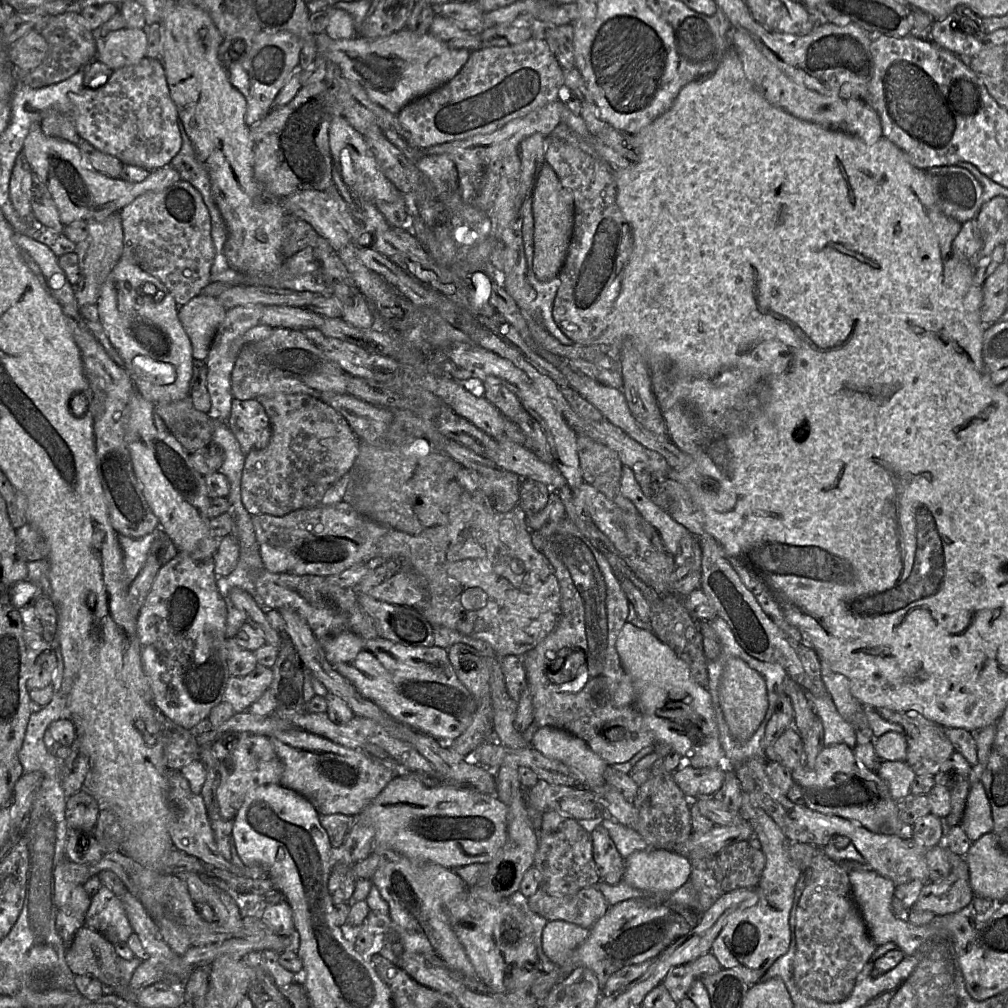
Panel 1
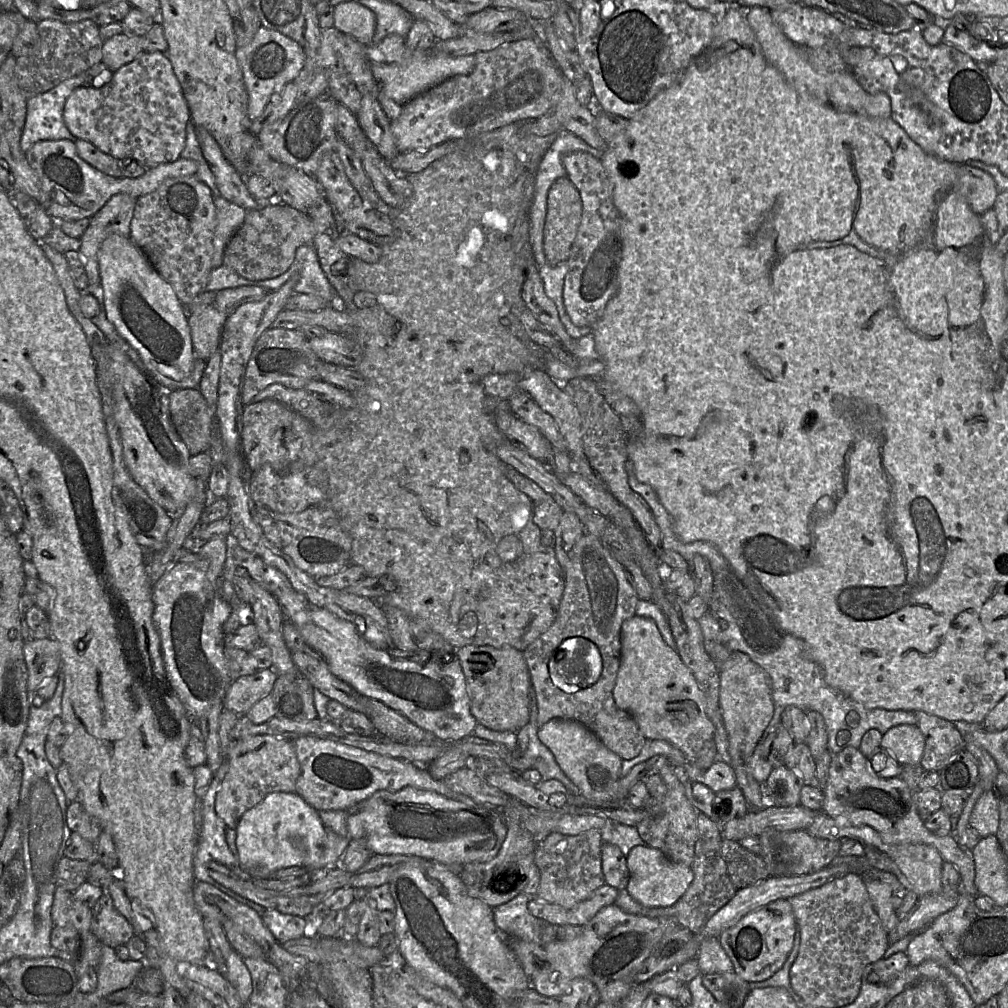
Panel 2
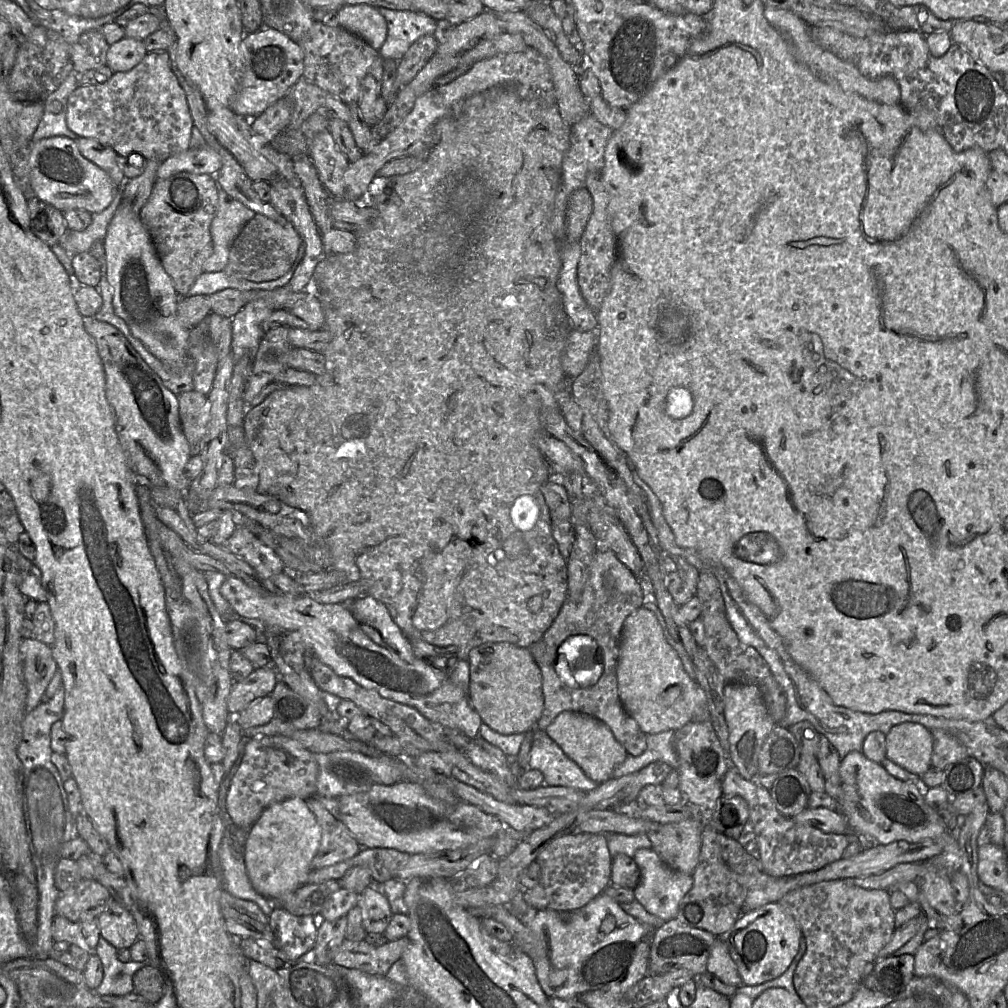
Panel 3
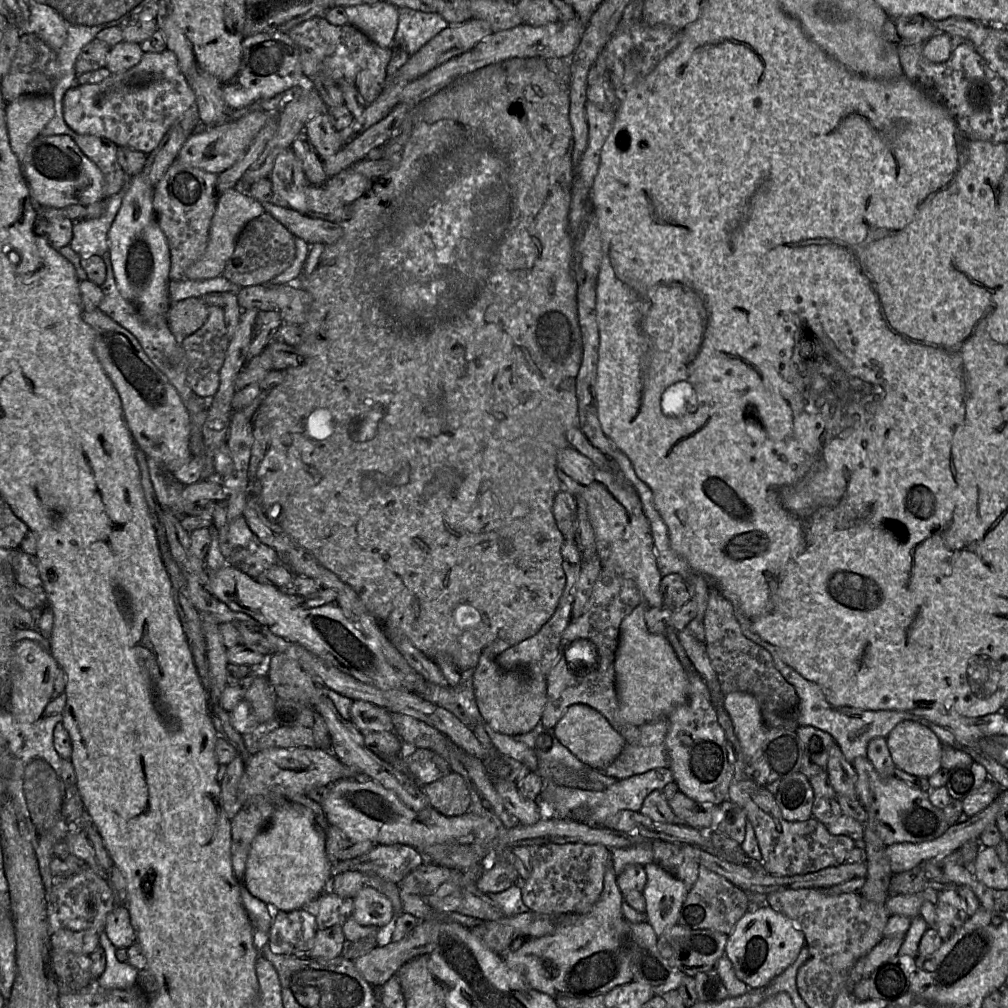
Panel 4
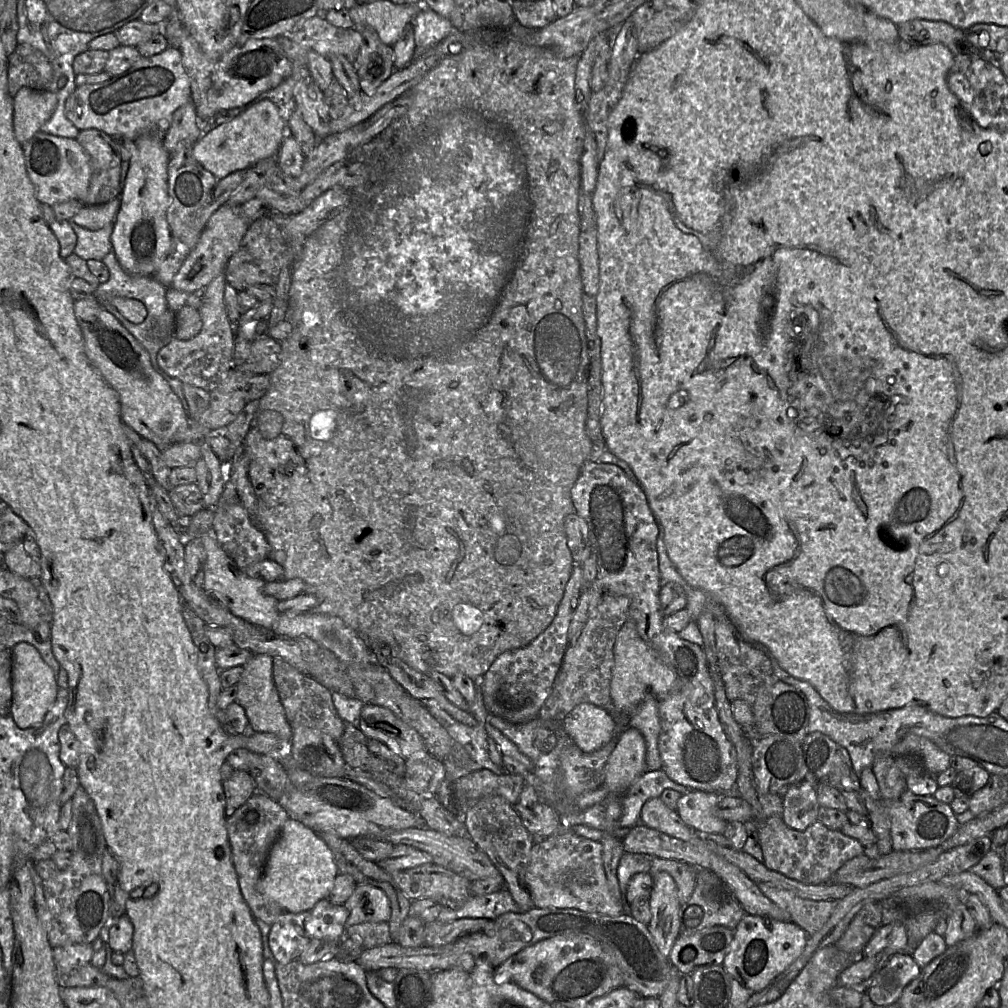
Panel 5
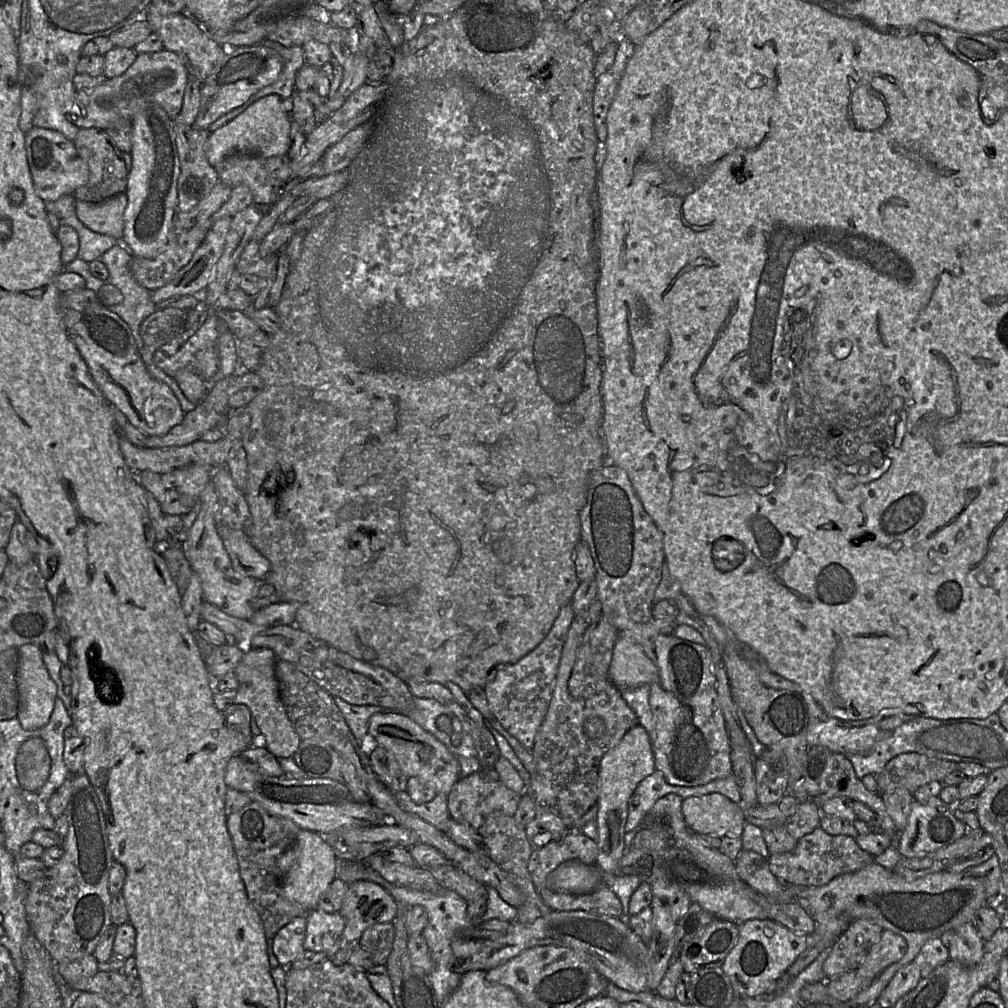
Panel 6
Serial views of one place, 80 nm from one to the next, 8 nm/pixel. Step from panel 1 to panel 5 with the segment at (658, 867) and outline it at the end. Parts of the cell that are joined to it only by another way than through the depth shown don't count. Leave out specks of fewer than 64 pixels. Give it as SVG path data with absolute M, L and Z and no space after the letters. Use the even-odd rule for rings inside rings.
M667 872L654 874L652 881L652 890L648 899L651 911L648 928L658 950L664 957L668 958L672 946L679 936L679 912L682 904L679 901L677 885Z

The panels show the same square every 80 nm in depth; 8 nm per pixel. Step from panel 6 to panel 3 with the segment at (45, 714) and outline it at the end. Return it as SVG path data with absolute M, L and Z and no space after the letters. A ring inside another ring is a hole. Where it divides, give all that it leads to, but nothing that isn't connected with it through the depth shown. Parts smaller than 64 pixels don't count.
M34 638L22 639L20 653L27 688L26 710L36 708L44 701L45 690L58 666L52 656L50 645Z

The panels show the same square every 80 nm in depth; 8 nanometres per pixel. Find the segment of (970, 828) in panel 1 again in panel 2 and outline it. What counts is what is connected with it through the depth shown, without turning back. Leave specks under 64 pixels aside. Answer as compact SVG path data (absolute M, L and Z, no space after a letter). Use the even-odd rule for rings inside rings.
M984 791L977 800L969 818L969 827L981 838L996 834L999 827L999 810L991 791Z

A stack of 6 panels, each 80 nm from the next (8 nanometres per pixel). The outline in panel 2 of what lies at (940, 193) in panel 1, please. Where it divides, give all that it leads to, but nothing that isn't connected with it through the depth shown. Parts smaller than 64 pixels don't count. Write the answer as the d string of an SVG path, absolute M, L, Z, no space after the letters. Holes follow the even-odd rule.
M968 165L959 167L959 189L972 211L978 215L992 209L1000 194L989 173Z

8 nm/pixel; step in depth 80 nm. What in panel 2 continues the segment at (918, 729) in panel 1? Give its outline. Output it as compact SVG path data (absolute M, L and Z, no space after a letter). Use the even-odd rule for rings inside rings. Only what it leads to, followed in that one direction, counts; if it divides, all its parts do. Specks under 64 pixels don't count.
M915 711L916 726L925 738L925 747L919 769L940 771L957 753L964 750L965 741L954 723L923 711Z

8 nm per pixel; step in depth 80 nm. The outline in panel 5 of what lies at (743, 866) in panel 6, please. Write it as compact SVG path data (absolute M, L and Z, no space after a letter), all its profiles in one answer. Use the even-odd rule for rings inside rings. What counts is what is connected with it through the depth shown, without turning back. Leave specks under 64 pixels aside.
M764 882L757 883L757 886L764 896L787 911L791 922L803 929L808 936L823 927L838 904L837 900L803 899L788 890Z

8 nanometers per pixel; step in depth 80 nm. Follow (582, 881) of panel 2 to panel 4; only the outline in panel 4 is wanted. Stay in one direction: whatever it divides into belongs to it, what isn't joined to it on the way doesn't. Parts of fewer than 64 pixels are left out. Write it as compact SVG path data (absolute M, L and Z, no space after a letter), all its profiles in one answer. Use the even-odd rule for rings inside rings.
M569 842L531 846L532 871L529 878L521 883L522 900L531 911L537 913L588 913L599 900L603 891L604 875L609 859L610 849L602 844Z

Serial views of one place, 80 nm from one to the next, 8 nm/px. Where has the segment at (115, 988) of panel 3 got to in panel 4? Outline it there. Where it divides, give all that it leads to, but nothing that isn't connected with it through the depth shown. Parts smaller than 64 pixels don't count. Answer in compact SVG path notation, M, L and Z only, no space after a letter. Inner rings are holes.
M100 932L99 946L105 953L106 967L96 981L96 987L102 990L126 990L135 986L138 970L127 962L121 963L116 959L115 952L117 948L113 946L103 932Z

